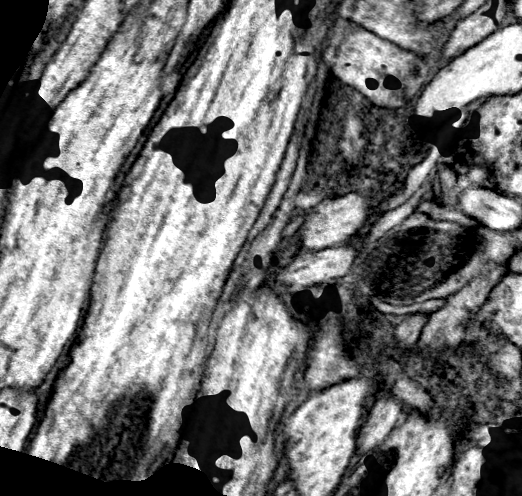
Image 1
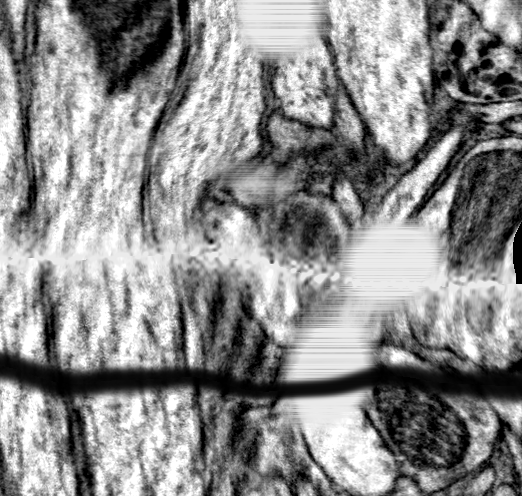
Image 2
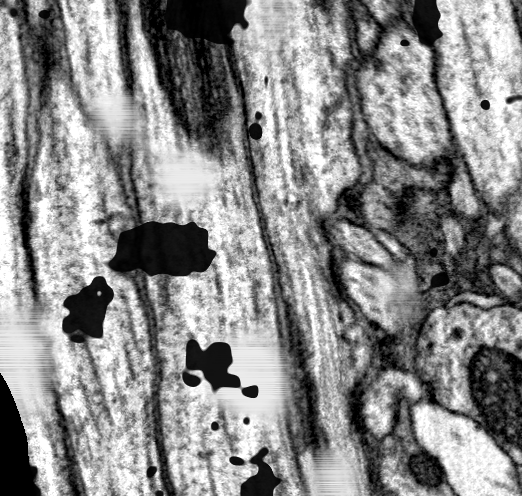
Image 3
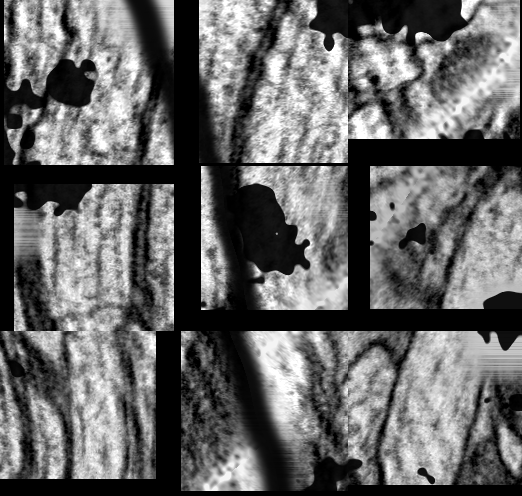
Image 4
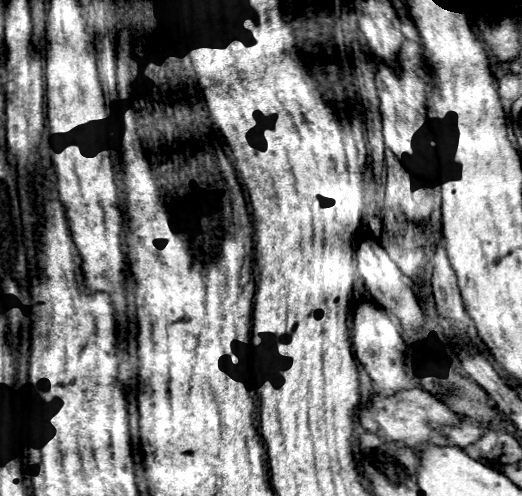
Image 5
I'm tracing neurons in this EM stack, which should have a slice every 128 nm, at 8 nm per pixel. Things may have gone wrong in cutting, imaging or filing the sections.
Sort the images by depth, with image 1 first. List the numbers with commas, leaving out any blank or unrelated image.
1, 2, 3, 4, 5

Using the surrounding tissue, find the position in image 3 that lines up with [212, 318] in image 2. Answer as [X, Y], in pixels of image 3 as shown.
[298, 299]

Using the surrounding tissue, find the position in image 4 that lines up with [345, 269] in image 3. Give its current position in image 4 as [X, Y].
[325, 209]

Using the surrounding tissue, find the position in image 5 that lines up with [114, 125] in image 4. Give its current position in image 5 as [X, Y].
[97, 366]

